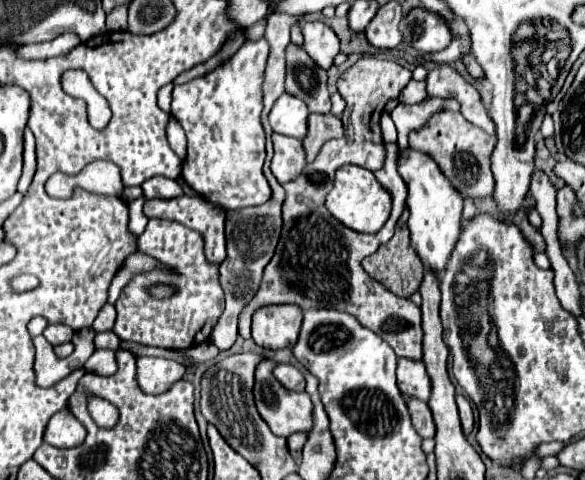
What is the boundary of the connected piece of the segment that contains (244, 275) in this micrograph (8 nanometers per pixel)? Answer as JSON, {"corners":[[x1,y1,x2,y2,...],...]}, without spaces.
{"corners":[[267,156,265,176,267,176,267,180,273,188,271,200,267,204,261,204,261,206,243,208,243,210,229,210,227,212,227,220,225,220,227,258,219,266,219,282,221,282,221,288,225,292,225,312,219,318,219,322,217,322,217,326,211,334,211,342,217,344,219,348,231,348,233,346,233,342,237,338,237,318,239,318,243,306,247,306,247,302,251,302,251,296,255,296,255,290,259,290,263,270,265,270,267,262,273,258,275,246,279,242,279,230,283,226,281,206,283,206,285,190,275,180,275,176,271,174,269,160,271,160,271,156]]}

